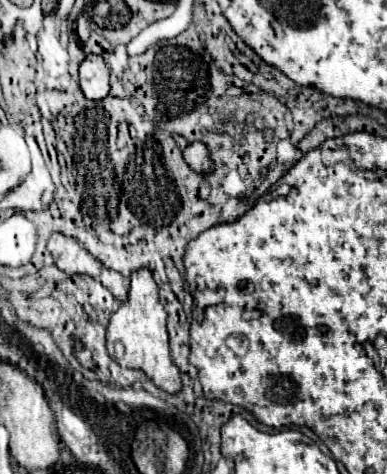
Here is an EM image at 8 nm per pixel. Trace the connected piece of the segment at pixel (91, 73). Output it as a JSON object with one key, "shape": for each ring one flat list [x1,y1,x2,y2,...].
{"shape":[[88,55,80,63,80,89,86,99,104,99,110,91,108,67,100,55]]}

